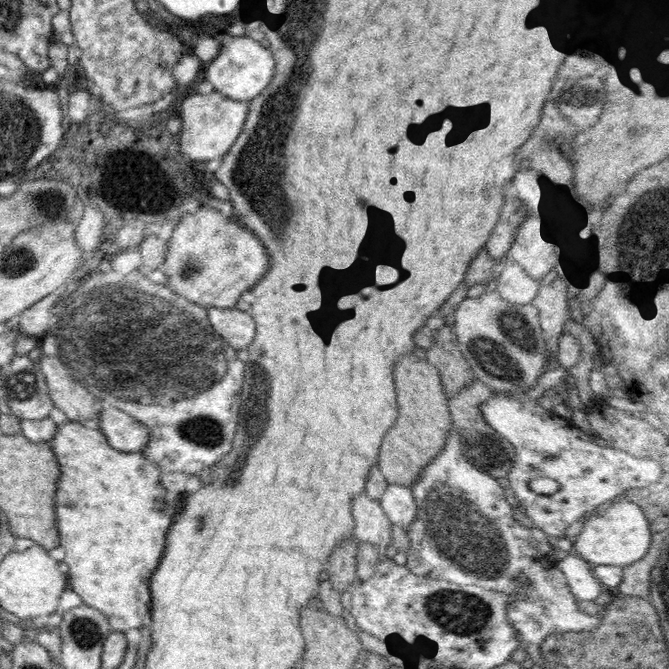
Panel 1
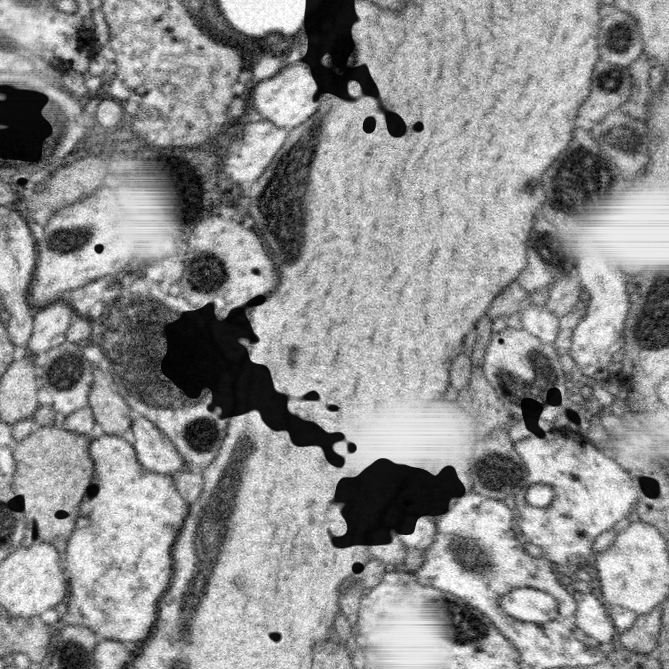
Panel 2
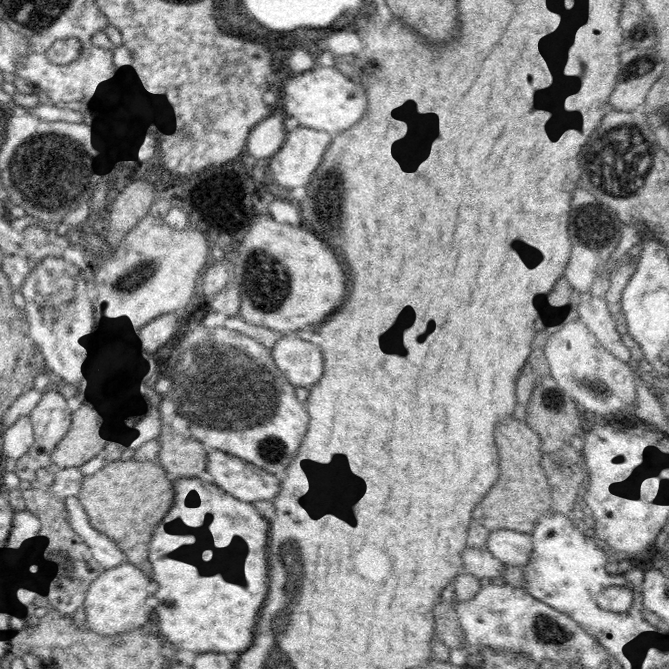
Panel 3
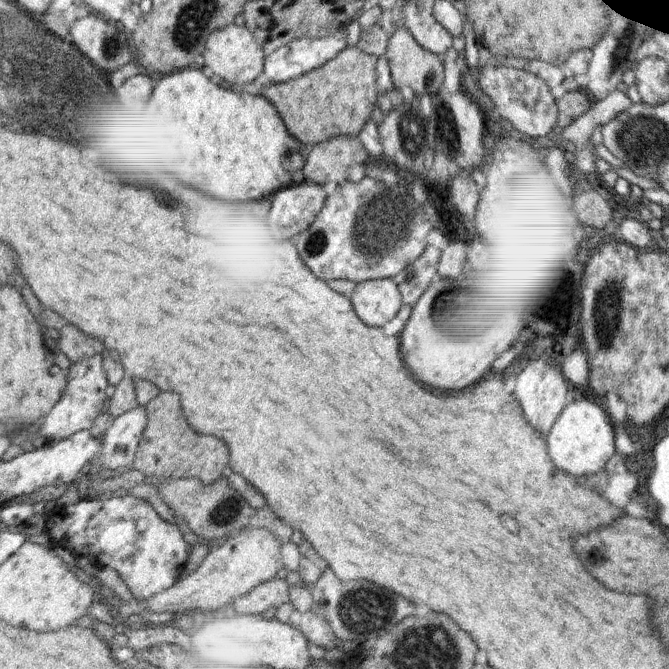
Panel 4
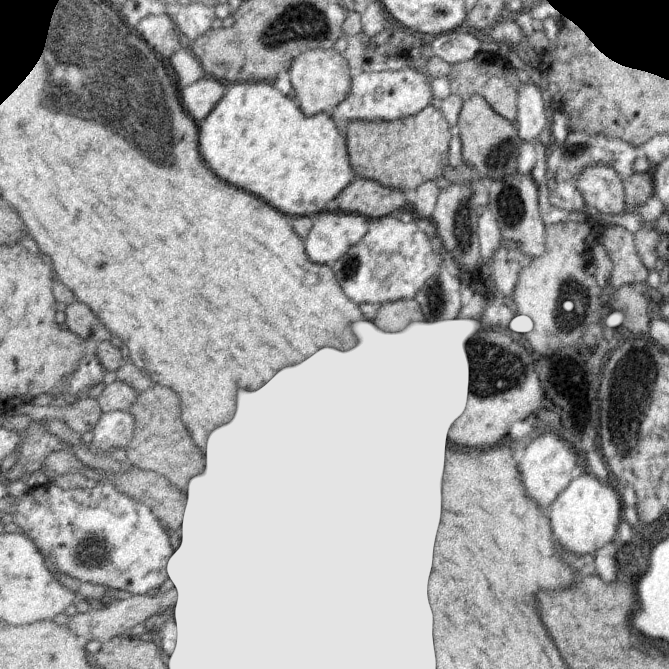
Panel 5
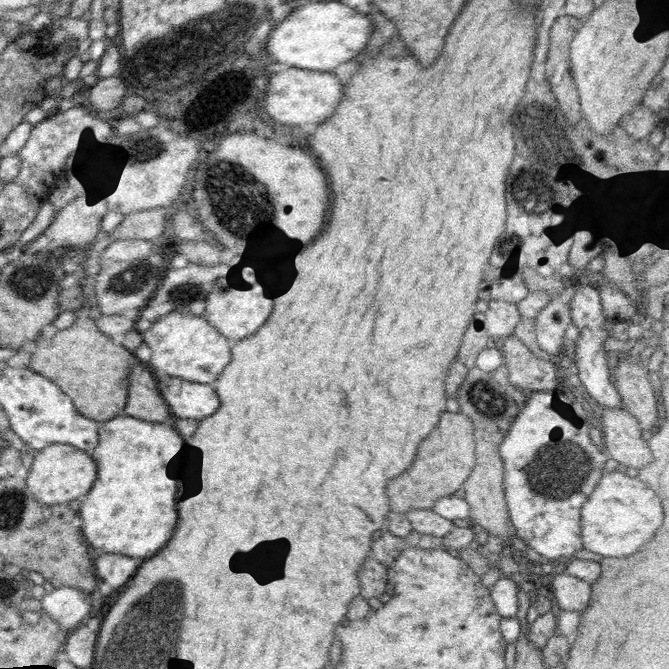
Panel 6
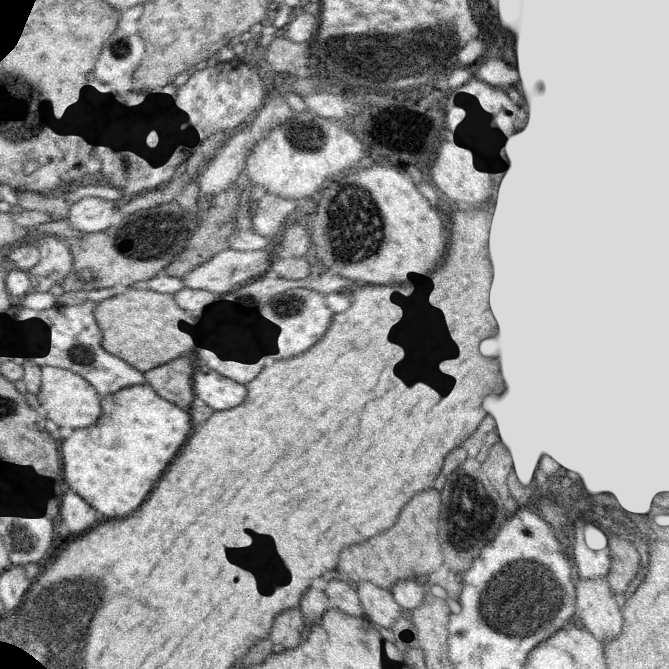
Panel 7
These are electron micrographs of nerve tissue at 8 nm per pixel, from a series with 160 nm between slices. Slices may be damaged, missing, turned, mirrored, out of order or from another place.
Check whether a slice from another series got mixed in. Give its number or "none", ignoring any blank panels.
none

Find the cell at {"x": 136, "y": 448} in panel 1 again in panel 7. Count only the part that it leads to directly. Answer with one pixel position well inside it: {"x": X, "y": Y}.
{"x": 222, "y": 394}

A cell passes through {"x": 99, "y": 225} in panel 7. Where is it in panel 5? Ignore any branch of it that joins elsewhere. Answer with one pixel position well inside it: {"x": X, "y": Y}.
{"x": 533, "y": 129}

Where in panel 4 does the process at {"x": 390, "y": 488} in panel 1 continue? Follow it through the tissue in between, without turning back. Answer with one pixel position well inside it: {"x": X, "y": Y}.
{"x": 120, "y": 441}

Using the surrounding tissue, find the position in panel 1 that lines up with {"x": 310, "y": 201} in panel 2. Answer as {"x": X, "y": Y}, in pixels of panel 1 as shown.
{"x": 291, "y": 183}

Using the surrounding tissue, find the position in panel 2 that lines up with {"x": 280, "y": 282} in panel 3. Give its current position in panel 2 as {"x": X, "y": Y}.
{"x": 223, "y": 268}

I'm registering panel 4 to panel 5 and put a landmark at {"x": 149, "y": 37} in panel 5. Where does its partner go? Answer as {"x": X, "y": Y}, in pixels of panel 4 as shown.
{"x": 80, "y": 43}

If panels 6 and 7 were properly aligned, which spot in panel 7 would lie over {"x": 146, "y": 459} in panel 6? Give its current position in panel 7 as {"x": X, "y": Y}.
{"x": 143, "y": 423}

